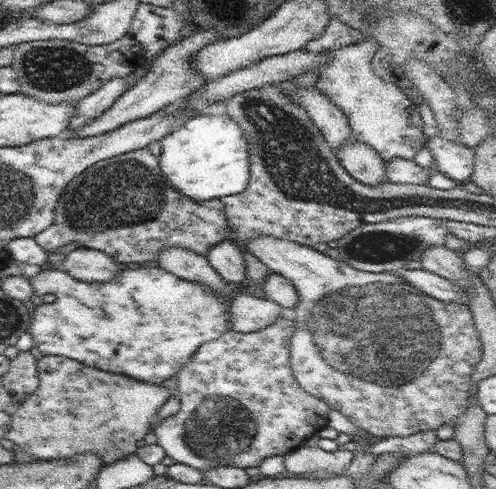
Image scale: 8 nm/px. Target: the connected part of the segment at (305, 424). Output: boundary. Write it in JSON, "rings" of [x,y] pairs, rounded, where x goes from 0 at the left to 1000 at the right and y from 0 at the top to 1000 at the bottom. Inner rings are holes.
{"rings":[[[560,648],[552,661],[512,679],[480,679],[466,671],[427,699],[415,699],[371,742],[359,759],[363,836],[313,873],[317,906],[357,947],[395,955],[403,965],[435,953],[500,957],[520,953],[536,933],[575,933],[589,918],[609,912],[659,871],[661,840],[653,818],[615,802],[597,781],[587,751],[587,691],[597,656]]]}

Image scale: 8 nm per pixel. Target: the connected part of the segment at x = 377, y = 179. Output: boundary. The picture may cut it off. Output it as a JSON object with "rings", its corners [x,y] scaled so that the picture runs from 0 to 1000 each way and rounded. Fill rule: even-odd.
{"rings":[[[714,284],[688,301],[679,319],[685,337],[720,372],[750,384],[782,372],[776,329],[762,315],[762,309],[752,307],[738,294]]]}

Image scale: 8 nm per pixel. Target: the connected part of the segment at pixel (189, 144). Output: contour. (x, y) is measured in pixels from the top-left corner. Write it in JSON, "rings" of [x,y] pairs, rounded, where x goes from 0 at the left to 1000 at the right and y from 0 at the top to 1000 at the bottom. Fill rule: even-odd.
{"rings":[[[391,235],[355,249],[339,278],[331,278],[327,313],[321,317],[319,342],[351,389],[379,401],[383,409],[411,413],[411,409],[444,407],[456,399],[474,399],[500,384],[502,319],[494,280],[476,249],[458,235],[409,237]]]}

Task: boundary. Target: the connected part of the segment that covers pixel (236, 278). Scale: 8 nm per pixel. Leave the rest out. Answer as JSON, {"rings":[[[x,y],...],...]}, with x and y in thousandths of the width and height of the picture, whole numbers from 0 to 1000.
{"rings":[[[452,491],[415,524],[423,542],[458,577],[488,577],[496,569],[496,530],[480,497]]]}

